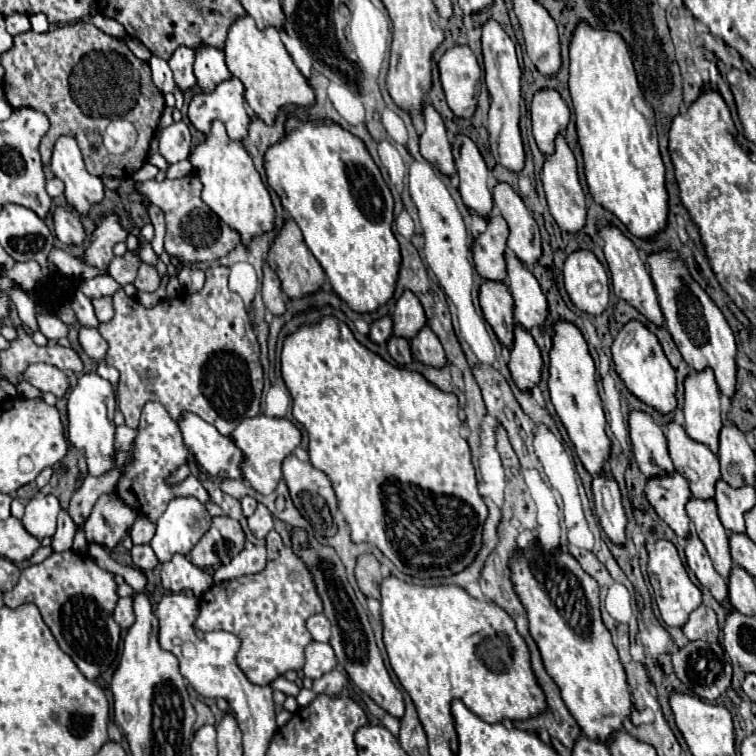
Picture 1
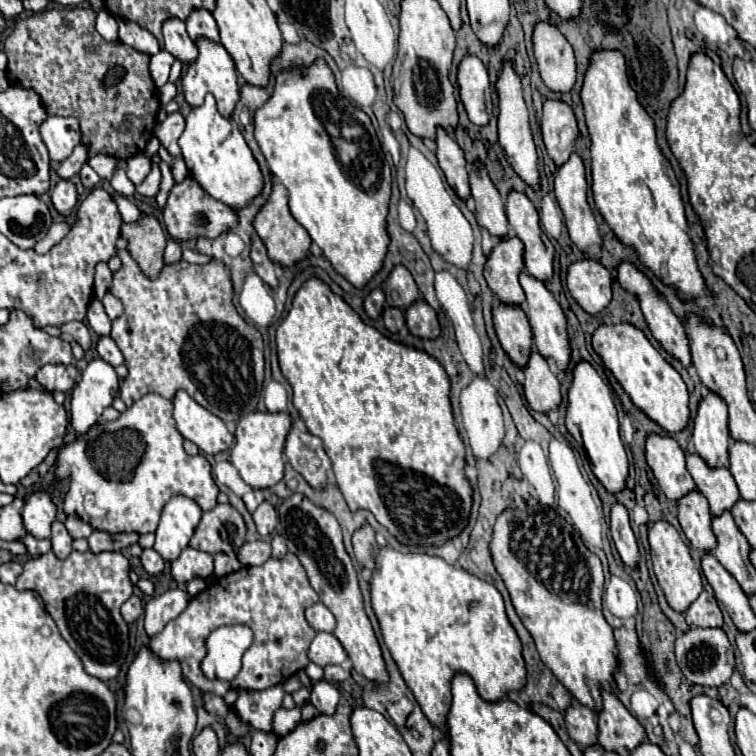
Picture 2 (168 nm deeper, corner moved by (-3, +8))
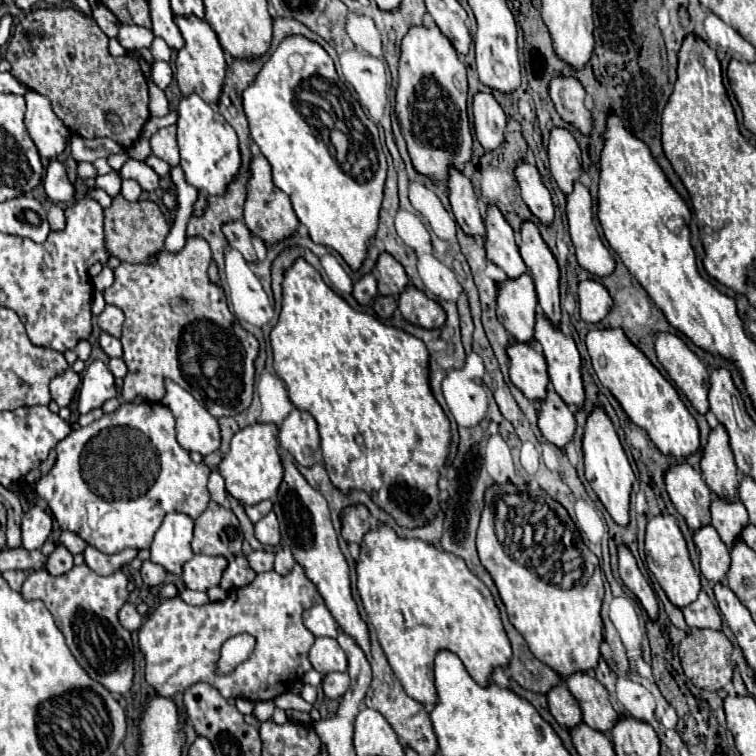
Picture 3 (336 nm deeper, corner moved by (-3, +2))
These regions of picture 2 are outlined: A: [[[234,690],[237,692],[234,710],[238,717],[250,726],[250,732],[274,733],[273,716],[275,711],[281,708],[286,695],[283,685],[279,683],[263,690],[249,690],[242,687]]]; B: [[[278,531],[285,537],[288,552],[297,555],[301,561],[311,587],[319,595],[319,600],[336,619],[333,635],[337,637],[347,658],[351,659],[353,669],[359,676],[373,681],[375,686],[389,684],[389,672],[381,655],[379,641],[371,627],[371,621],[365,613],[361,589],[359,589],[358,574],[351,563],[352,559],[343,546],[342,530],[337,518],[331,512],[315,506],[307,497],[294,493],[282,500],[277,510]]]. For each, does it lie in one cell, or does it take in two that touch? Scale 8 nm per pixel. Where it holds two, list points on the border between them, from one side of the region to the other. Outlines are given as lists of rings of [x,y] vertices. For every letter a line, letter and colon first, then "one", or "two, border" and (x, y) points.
A: one
B: one

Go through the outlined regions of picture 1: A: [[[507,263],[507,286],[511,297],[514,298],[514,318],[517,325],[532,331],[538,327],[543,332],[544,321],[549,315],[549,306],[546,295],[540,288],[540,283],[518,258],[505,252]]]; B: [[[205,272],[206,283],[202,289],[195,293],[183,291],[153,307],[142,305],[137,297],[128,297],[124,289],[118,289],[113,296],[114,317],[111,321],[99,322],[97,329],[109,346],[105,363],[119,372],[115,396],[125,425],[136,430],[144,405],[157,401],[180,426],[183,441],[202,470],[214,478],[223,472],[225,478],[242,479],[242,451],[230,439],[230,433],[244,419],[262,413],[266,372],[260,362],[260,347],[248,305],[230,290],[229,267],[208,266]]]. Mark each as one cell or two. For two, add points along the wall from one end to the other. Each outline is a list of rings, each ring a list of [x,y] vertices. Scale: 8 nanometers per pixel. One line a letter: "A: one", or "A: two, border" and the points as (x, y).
A: one
B: two, border (177, 422), (186, 411), (193, 412), (212, 424), (220, 432), (229, 436)

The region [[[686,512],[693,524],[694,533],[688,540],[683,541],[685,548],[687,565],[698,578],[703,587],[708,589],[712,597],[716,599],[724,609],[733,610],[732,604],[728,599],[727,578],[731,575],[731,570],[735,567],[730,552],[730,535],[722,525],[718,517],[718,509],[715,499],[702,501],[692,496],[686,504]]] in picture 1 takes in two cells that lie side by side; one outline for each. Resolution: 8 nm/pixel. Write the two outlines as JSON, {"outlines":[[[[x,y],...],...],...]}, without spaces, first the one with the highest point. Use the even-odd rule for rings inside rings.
{"outlines":[[[[692,496],[686,504],[686,512],[693,524],[694,534],[706,547],[714,568],[727,579],[735,567],[730,552],[730,535],[718,517],[715,499],[702,501]]],[[[694,533],[688,540],[683,541],[687,565],[698,578],[703,587],[708,589],[712,597],[716,599],[724,609],[733,610],[728,599],[727,579],[721,577],[714,568],[706,547]]]]}

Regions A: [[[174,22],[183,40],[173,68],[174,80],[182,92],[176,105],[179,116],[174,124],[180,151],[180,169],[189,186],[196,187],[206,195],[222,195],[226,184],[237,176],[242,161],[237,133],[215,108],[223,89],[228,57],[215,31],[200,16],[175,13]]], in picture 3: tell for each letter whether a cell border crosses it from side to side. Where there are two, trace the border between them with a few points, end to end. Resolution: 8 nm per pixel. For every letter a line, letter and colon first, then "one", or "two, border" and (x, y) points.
A: two, border (182, 95), (192, 91), (196, 92), (214, 107)

